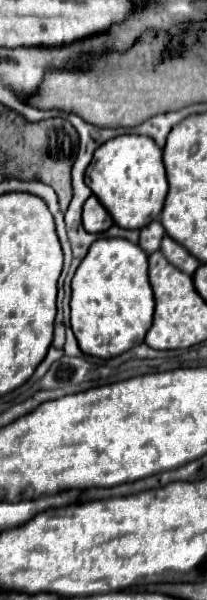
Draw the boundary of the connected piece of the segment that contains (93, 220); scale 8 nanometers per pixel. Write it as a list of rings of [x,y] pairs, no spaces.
[[[91,195],[83,205],[83,227],[89,233],[103,233],[113,225],[107,209],[99,203],[95,195]]]

